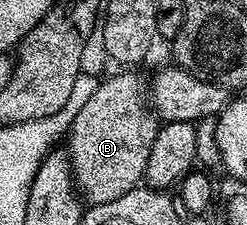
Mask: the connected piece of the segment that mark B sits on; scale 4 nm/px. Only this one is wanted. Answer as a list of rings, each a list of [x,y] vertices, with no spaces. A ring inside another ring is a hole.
[[[137,71],[117,72],[121,73],[107,78],[90,97],[84,98],[83,111],[75,115],[67,134],[73,180],[90,206],[111,203],[142,184],[151,143],[155,143],[159,128],[159,118],[147,104],[146,78],[144,81],[133,73]]]

